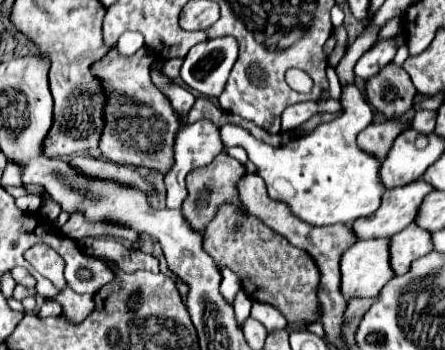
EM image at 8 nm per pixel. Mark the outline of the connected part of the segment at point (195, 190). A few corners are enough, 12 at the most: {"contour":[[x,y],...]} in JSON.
{"contour":[[221,152],[189,172],[183,216],[203,232],[221,204],[235,204],[243,164]]}

